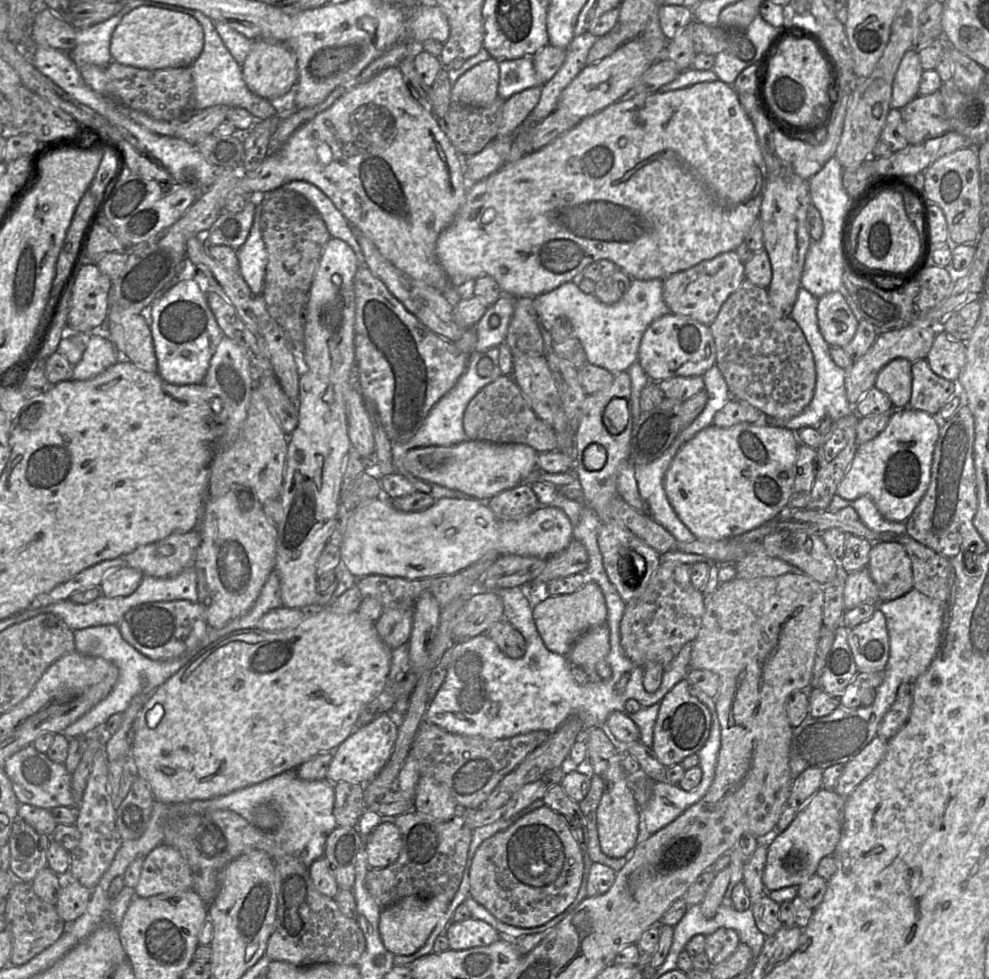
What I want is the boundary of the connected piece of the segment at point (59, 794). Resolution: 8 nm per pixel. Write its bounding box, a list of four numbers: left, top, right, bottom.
[5,744,75,809]

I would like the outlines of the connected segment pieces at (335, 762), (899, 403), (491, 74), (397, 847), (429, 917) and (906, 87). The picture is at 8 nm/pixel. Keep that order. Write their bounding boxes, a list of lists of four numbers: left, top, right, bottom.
[[326,714,397,785],[874,358,911,409],[451,57,498,107],[364,822,402,869],[379,896,450,956],[891,48,923,109]]

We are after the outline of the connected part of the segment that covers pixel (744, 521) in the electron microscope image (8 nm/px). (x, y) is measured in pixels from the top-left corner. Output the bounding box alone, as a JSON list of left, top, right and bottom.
[663,422,799,539]

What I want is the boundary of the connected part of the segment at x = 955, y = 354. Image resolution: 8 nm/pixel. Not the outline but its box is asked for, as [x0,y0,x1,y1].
[925,331,966,382]

